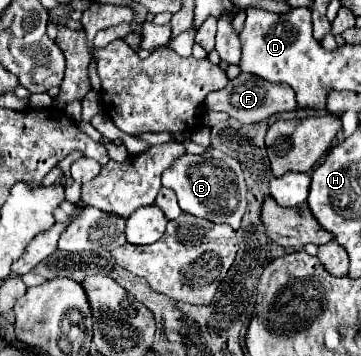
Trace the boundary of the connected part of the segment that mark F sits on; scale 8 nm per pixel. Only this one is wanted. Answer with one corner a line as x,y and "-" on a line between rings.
243,72
237,78
229,80
229,84
223,90
211,92
205,98
207,110
223,110
241,124
255,124
259,120
267,120
271,114
291,112
295,110
295,106
297,106
295,92
289,86
283,86
281,82
279,84
263,82
261,78
255,78
255,74
243,74

